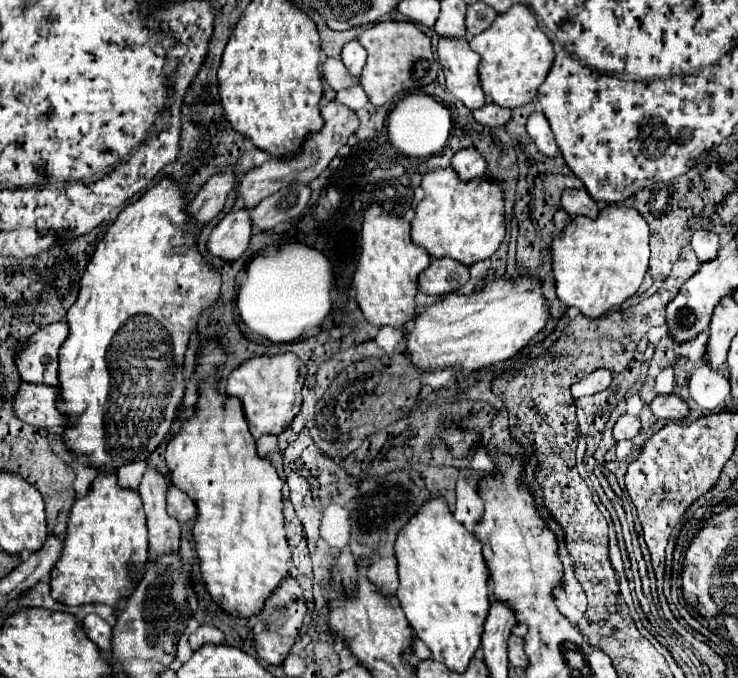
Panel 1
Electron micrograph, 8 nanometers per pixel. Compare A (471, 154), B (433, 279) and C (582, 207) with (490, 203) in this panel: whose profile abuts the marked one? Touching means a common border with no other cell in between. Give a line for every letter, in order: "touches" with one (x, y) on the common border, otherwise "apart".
A: touches (463, 178)
B: touches (452, 258)
C: apart

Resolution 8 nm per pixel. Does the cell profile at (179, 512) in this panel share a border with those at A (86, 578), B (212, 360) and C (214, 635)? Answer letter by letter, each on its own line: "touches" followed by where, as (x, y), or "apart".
A: apart
B: touches (188, 496)
C: apart

